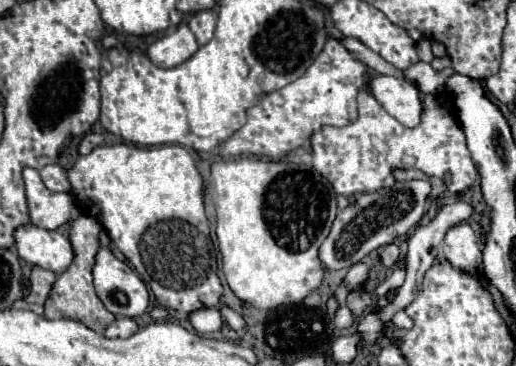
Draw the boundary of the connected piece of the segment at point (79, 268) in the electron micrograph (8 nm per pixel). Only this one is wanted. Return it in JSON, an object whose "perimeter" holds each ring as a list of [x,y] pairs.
{"perimeter":[[[81,214],[79,220],[73,220],[71,222],[71,230],[69,230],[69,240],[71,240],[71,246],[73,246],[73,262],[71,266],[61,272],[55,280],[55,284],[51,286],[51,292],[49,292],[49,298],[45,302],[45,318],[57,318],[57,314],[61,318],[69,318],[69,320],[77,320],[81,324],[85,324],[87,328],[95,330],[95,332],[103,332],[113,320],[115,316],[103,306],[103,302],[99,302],[97,294],[95,294],[95,288],[93,288],[93,278],[91,278],[91,270],[93,270],[93,262],[95,262],[95,254],[99,250],[99,230],[101,230],[101,224],[99,220],[93,220],[93,216],[87,216],[87,214]]]}

